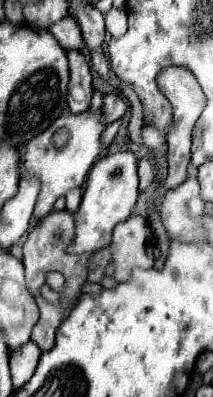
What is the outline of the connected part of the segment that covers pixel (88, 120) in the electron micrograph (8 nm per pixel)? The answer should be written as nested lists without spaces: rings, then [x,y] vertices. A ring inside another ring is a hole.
[[[66,110],[52,126],[48,126],[48,130],[44,130],[44,134],[38,134],[36,138],[32,138],[32,142],[28,142],[26,146],[26,156],[24,156],[24,176],[36,178],[40,182],[40,194],[38,194],[38,202],[34,208],[34,218],[42,220],[46,214],[52,212],[54,202],[60,196],[66,196],[70,190],[80,188],[90,172],[90,168],[94,166],[94,162],[98,160],[98,154],[102,150],[100,144],[100,134],[106,126],[102,124],[100,112],[84,112],[84,114],[72,114],[70,110]],[[66,126],[70,130],[70,140],[64,148],[56,148],[52,144],[52,134]]]

